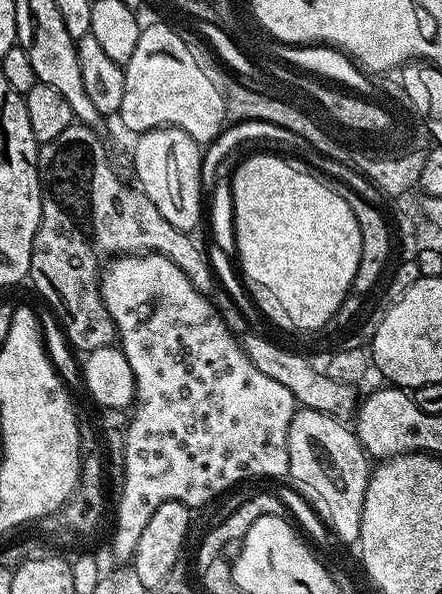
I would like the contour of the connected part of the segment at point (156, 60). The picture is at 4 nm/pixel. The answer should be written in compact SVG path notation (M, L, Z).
M162 22L143 25L138 31L136 49L124 69L124 100L120 100L117 117L135 135L157 126L175 126L199 144L209 144L227 125L222 93L196 65L185 37L172 27Z

